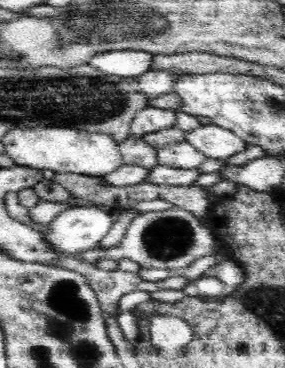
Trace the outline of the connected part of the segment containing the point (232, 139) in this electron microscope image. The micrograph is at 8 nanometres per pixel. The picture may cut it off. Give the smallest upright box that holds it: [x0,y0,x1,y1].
[186,123,247,160]

